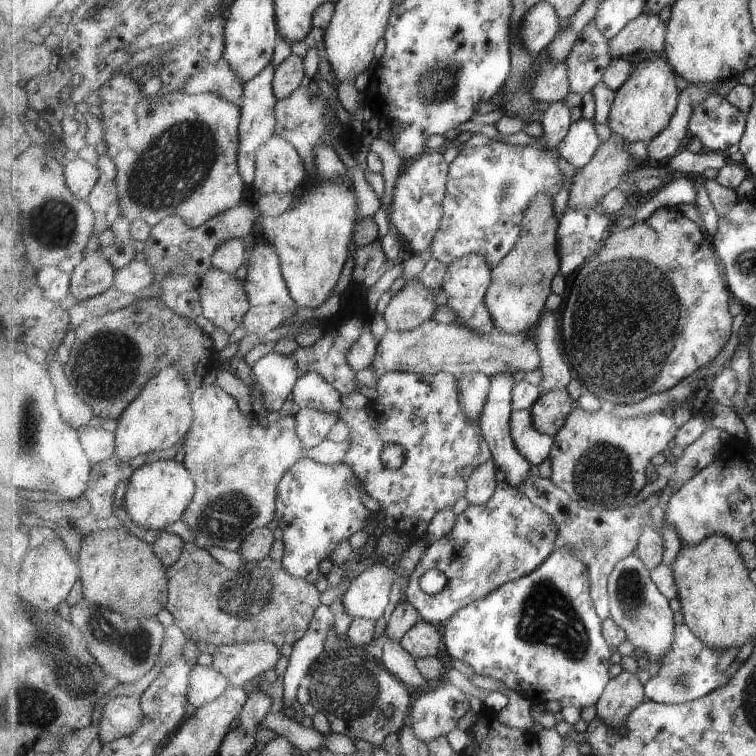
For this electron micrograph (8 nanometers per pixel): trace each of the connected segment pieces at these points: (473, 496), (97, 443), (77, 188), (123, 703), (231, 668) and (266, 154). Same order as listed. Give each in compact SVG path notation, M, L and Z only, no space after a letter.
M491 458L478 466L468 478L466 500L469 505L486 505L497 488L497 472L495 461Z
M104 426L93 428L83 427L78 430L83 448L93 465L108 461L115 454L116 434Z
M76 158L67 163L64 168L66 183L71 192L80 199L86 199L100 179L100 168Z
M124 696L111 698L101 711L99 741L110 743L134 733L143 722L144 710L140 699Z
M267 641L221 645L212 652L212 667L229 679L231 687L241 687L262 678L263 672L275 668L280 648Z
M277 134L263 143L256 154L254 188L262 195L293 193L307 174L296 146Z

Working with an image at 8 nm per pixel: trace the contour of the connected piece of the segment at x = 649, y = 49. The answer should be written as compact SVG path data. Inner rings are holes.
M643 13L640 17L632 20L615 38L610 39L610 49L613 59L620 59L621 56L629 56L636 52L663 54L666 47L666 24L658 15Z

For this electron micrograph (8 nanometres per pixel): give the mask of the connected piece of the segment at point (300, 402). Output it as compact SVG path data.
M318 372L303 375L292 392L293 403L301 409L310 408L339 416L343 407L342 394Z

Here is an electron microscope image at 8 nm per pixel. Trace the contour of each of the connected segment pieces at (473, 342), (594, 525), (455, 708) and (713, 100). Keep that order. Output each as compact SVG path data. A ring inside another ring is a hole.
M431 319L410 331L387 330L379 341L379 350L370 367L378 380L385 373L401 371L434 375L451 373L460 379L464 374L483 373L495 377L499 373L533 372L541 368L542 358L533 332L507 334L497 331L484 335L463 324L443 324Z
M540 474L531 475L520 488L523 495L532 499L538 507L541 507L541 510L544 510L554 520L558 534L563 537L564 546L566 545L569 551L572 551L579 560L583 560L588 566L588 573L592 582L590 593L592 594L593 604L602 619L611 618L608 580L613 569L624 558L636 552L643 529L650 522L651 510L655 506L663 507L666 502L664 499L660 500L659 496L668 499L674 493L673 490L674 488L671 485L667 485L659 492L634 505L607 510L574 501L565 490L558 487L551 479L544 479Z
M449 680L441 688L421 694L411 710L410 724L415 736L429 744L459 726L459 720L471 710L465 693Z
M711 93L693 109L689 128L711 152L726 153L727 148L739 144L746 131L746 117L726 96Z

